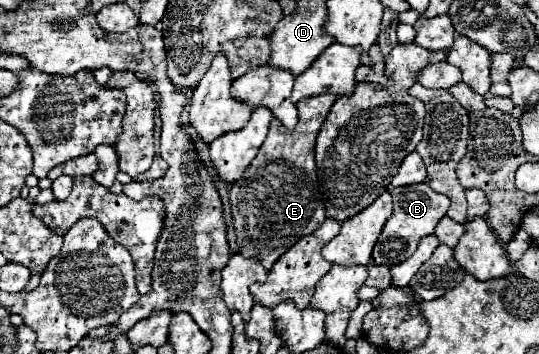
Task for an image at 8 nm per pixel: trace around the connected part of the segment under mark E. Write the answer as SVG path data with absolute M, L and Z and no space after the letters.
M335 93L301 99L297 103L299 121L291 131L273 119L255 161L245 169L245 177L229 189L239 251L245 257L259 257L267 271L293 241L313 233L325 221L325 205L321 205L315 167L315 139L335 99Z

